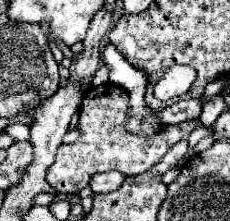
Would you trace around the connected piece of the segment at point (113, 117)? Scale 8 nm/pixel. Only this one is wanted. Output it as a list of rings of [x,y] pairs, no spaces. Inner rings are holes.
[[[105,83],[99,87],[89,89],[83,95],[83,103],[79,109],[79,129],[81,135],[71,145],[61,145],[57,149],[55,163],[49,167],[47,183],[57,189],[59,193],[79,193],[83,187],[89,185],[91,177],[101,171],[113,171],[117,169],[123,175],[139,175],[151,169],[161,157],[181,139],[189,137],[189,133],[195,127],[201,127],[201,121],[183,121],[179,125],[169,125],[163,133],[157,137],[145,139],[129,133],[125,129],[125,117],[127,117],[127,93],[123,87],[117,87],[113,83]]]

